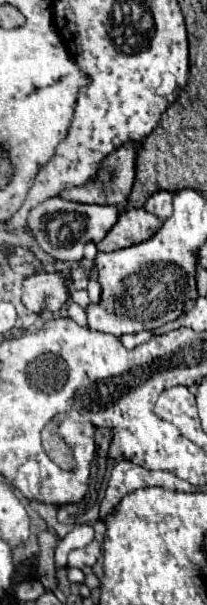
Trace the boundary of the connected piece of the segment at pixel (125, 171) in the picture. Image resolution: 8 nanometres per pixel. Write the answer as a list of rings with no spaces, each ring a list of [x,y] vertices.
[[[127,143],[113,151],[101,165],[97,179],[63,191],[59,197],[77,203],[125,205],[135,181],[135,143]]]

